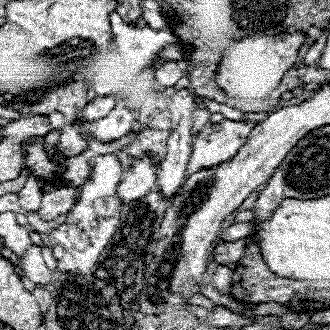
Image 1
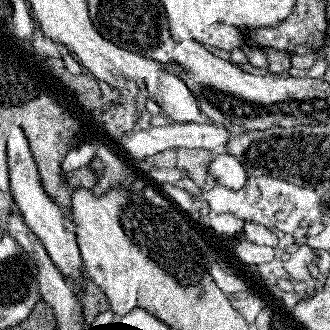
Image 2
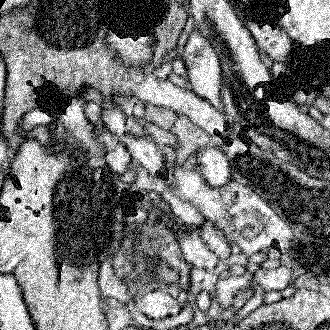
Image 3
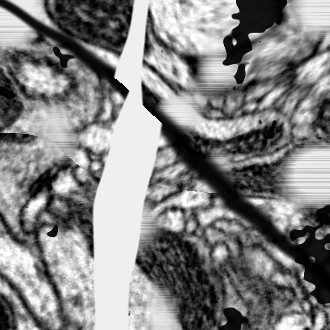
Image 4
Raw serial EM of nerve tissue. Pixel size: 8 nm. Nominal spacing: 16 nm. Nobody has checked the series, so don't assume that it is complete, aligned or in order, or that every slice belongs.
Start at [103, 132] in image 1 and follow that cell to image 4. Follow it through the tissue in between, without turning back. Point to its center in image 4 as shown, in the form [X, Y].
[189, 197]

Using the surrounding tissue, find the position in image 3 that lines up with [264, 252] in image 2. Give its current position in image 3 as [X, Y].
[209, 259]

